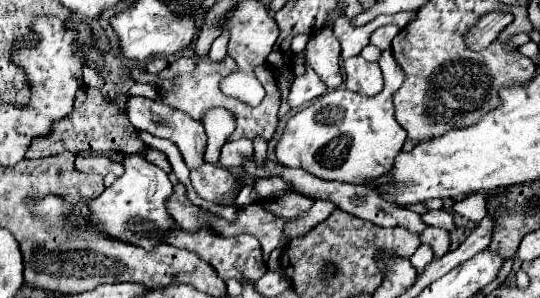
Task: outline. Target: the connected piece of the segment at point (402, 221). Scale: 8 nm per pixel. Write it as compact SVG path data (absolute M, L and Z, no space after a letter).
M254 161L246 163L244 165L244 171L256 175L256 177L268 177L268 175L280 175L284 177L288 183L292 183L300 193L306 193L306 195L314 195L316 199L324 199L324 201L332 201L336 203L338 207L342 207L344 211L348 211L350 215L356 215L360 219L366 219L378 227L406 227L410 233L414 235L420 235L428 225L422 221L422 217L414 211L398 211L396 207L386 207L386 201L376 193L376 189L372 185L352 185L352 183L340 183L340 181L324 181L324 179L318 179L314 175L310 175L308 171L302 171L302 169L286 169L274 161L268 161L264 167L256 167Z

